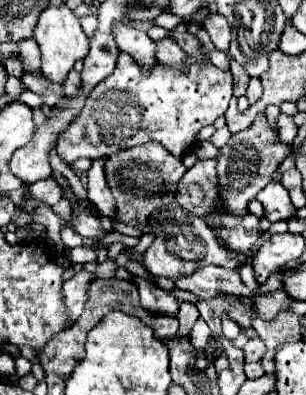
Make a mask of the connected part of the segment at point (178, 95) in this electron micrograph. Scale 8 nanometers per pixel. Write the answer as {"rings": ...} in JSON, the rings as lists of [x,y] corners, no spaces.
{"rings":[[[122,52],[116,70],[94,86],[80,114],[58,136],[56,152],[66,164],[72,164],[78,158],[108,158],[136,144],[160,142],[172,156],[182,158],[198,144],[198,132],[228,110],[230,98],[232,74],[212,64],[188,58],[186,72],[158,64],[144,76],[132,56]]]}

